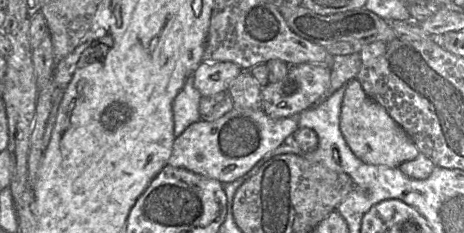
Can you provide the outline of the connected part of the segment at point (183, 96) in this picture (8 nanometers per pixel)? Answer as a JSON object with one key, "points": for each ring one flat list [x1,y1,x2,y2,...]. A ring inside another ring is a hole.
{"points":[[193,74,189,76,172,104,174,136,177,138,185,129,201,120,199,103,201,95,194,87]]}

